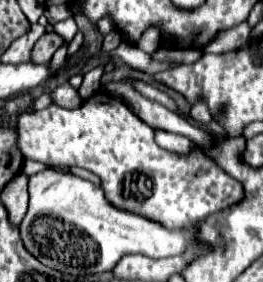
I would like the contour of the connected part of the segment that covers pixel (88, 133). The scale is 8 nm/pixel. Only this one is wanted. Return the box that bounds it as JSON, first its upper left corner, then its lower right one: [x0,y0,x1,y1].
[18,92,242,228]

